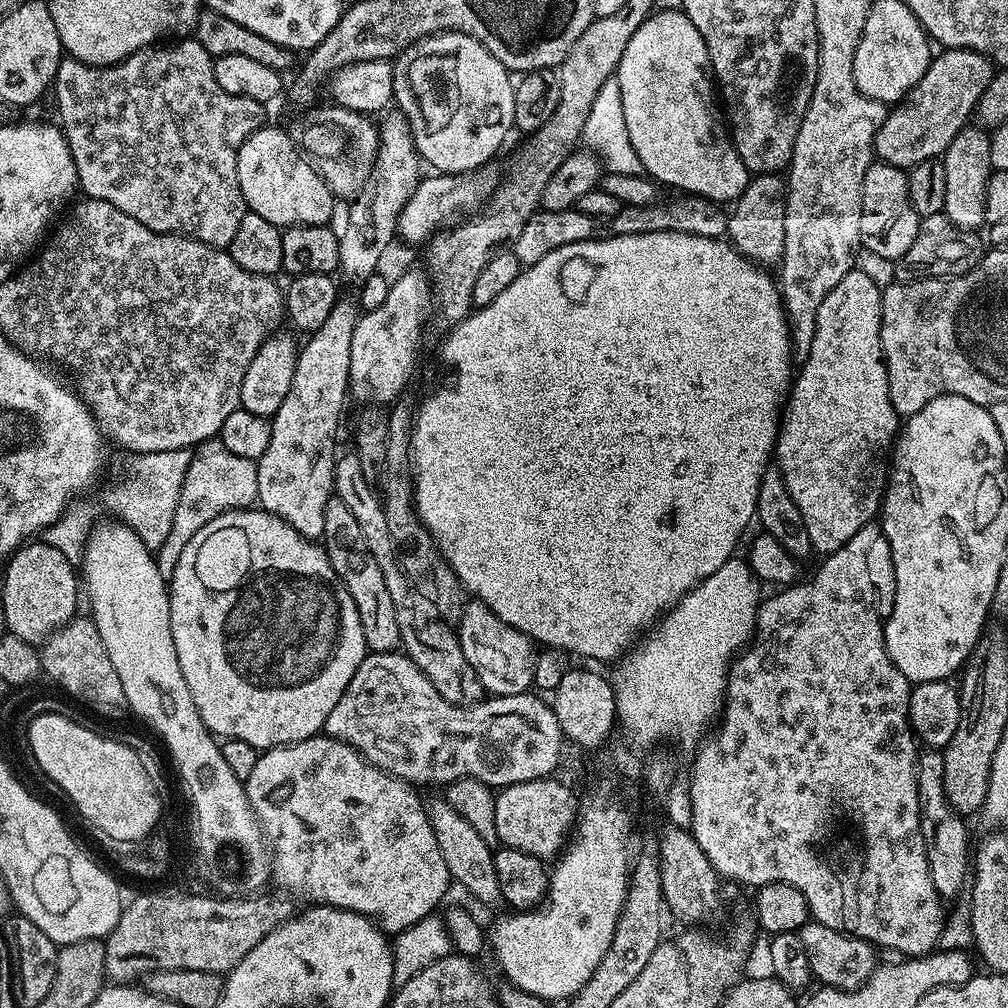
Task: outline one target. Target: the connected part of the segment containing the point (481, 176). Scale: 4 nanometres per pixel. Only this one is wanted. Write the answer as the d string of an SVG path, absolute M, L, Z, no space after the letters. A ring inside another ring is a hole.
M492 166L478 168L474 172L431 175L425 175L414 194L410 194L396 223L399 239L404 239L408 244L423 245L437 232L449 227L461 214L472 214L483 209L502 179L501 173L496 173Z

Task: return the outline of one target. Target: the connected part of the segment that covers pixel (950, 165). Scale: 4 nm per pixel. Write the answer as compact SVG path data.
M965 126L943 154L946 170L946 202L943 213L956 228L980 230L986 224L986 190L994 169L990 162L989 133L983 127L972 127Z

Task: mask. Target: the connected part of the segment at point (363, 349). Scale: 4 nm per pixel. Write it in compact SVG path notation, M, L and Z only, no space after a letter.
M419 267L401 274L397 280L390 283L390 294L386 294L382 306L378 310L370 310L361 315L354 326L354 338L350 338L350 378L348 386L353 397L360 402L367 402L372 406L388 406L397 399L396 396L408 384L412 371L416 368L416 355L420 352L420 339L424 336L424 319L431 317L434 312L432 298L432 281L428 279L427 271Z

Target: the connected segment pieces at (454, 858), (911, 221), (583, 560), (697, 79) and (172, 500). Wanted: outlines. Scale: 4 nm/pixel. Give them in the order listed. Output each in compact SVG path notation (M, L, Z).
M438 798L433 805L429 805L429 819L438 841L439 850L446 861L449 877L456 881L480 903L488 906L501 905L501 891L498 885L498 874L495 873L495 853L491 845L486 843L474 826L466 821L448 802Z
M872 163L866 170L866 178L862 178L861 245L884 260L903 261L918 234L921 219L910 202L907 171L892 164Z
M655 232L655 233L654 233L654 234L626 234L626 235L625 235L625 236L610 236L610 237L607 237L607 238L593 238L593 239L590 239L590 240L587 240L587 241L586 241L586 242L574 242L574 243L573 243L573 244L571 244L571 245L570 245L570 246L558 246L558 250L550 250L550 254L546 254L546 258L542 258L542 262L534 262L534 263L533 263L533 264L529 264L529 265L527 265L527 267L525 267L525 268L524 268L524 269L523 269L523 270L522 270L522 271L520 271L520 273L519 273L519 274L518 274L518 278L514 278L514 282L510 282L510 286L506 286L506 290L502 290L502 294L498 294L498 298L494 298L494 302L490 302L490 303L489 303L489 304L487 304L487 306L486 306L486 307L485 307L485 308L476 308L476 309L475 309L475 310L473 310L473 311L471 311L471 312L469 312L469 313L468 313L468 317L467 317L467 318L465 318L465 320L463 320L463 321L462 321L462 323L461 323L461 324L456 324L456 325L454 325L454 327L453 327L453 328L451 328L451 329L450 329L450 331L449 331L449 332L448 332L448 333L447 333L447 335L445 335L445 336L448 336L448 337L446 337L446 338L445 338L445 340L444 340L444 341L442 341L442 342L441 342L441 344L440 344L440 373L438 373L438 374L437 374L437 376L436 376L436 385L434 385L434 386L433 386L433 388L432 388L432 389L430 389L430 390L429 390L429 392L428 392L428 393L426 393L426 394L425 394L425 396L424 396L424 397L422 397L422 398L421 398L421 400L420 400L420 405L418 405L418 406L417 406L417 405L415 405L415 408L414 408L414 419L413 419L413 421L412 421L412 442L411 442L411 445L410 445L410 468L411 468L411 471L412 471L412 472L413 472L413 473L414 473L414 503L415 503L415 506L416 506L416 513L417 513L417 514L418 514L418 515L420 515L420 523L421 523L421 524L423 524L423 525L424 525L424 527L425 527L425 528L427 528L427 530L428 530L428 532L429 532L429 533L430 533L430 535L431 535L431 536L432 536L432 541L434 541L434 542L435 542L435 544L436 544L436 549L437 549L437 550L439 550L439 551L440 551L440 555L441 555L441 556L443 556L443 557L444 557L444 560L445 560L445 561L446 561L446 563L448 563L448 564L449 564L449 565L450 565L450 567L451 567L451 568L452 568L452 570L453 570L453 572L454 572L454 574L455 574L455 575L456 575L456 576L457 576L457 577L458 577L458 578L459 578L459 579L460 579L460 581L462 581L462 583L464 583L464 590L465 590L465 593L468 593L468 594L471 594L471 595L472 595L472 596L473 596L473 597L475 597L475 599L477 599L477 600L481 600L481 602L482 602L482 603L484 603L484 604L485 604L485 605L486 605L486 606L490 606L490 610L494 610L494 614L498 614L498 618L502 618L502 622L506 622L506 623L507 623L507 624L509 624L509 625L510 625L510 626L514 626L514 630L518 630L518 631L519 631L519 632L521 632L521 633L522 633L522 634L526 634L526 635L527 635L527 636L529 636L529 637L530 637L530 638L531 638L531 640L533 640L533 642L535 642L535 643L536 643L536 644L537 644L537 645L540 645L540 646L543 646L543 647L544 647L544 648L560 648L560 649L561 649L561 650L562 650L562 651L563 651L563 652L566 652L566 653L569 653L569 654L571 654L571 655L572 655L572 656L573 656L573 657L576 657L576 656L585 656L585 658L586 658L586 659L588 659L588 660L616 660L616 659L617 659L617 660L616 660L616 661L619 661L619 660L620 660L620 659L621 659L621 657L623 657L623 656L624 656L624 655L625 655L625 653L627 653L627 652L628 652L628 651L629 651L629 649L631 649L631 648L632 648L632 647L633 647L633 645L635 645L635 644L636 644L636 643L637 643L637 641L639 641L639 640L640 640L640 639L641 639L641 636L642 636L642 631L641 631L641 632L640 632L640 628L644 628L644 627L645 627L645 628L644 628L644 629L647 629L647 628L648 628L648 627L649 627L649 626L652 626L652 625L655 625L655 624L656 624L656 623L657 623L657 621L659 621L659 619L660 619L660 617L661 617L661 616L663 616L663 615L664 615L664 613L665 613L665 612L667 612L667 611L668 611L668 609L670 609L670 608L673 608L673 606L674 606L674 605L676 605L676 604L677 604L677 603L678 603L678 602L679 602L679 601L680 601L680 599L681 599L681 598L682 598L682 597L683 597L683 596L685 596L685 594L686 594L686 593L687 593L687 592L688 592L688 591L689 591L689 590L691 590L691 589L692 589L692 588L693 588L693 587L694 587L694 586L698 586L698 585L699 585L699 584L701 584L701 582L702 582L702 581L703 581L703 580L705 580L705 579L706 579L706 578L710 578L710 574L714 574L714 570L718 570L718 566L722 566L722 565L723 565L723 564L724 564L724 563L725 563L725 562L727 562L727 560L731 560L731 559L733 559L733 556L734 556L734 553L735 553L735 552L732 552L732 551L734 551L734 550L735 550L735 548L736 548L736 543L738 543L738 542L739 542L739 540L740 540L740 535L742 535L742 534L743 534L743 532L744 532L744 531L746 531L746 530L747 530L747 528L748 528L748 523L750 523L750 522L751 522L751 523L753 523L753 521L755 521L755 520L756 520L756 503L757 503L757 502L758 502L758 486L759 486L759 485L760 485L760 483L761 483L761 482L762 482L762 478L763 478L763 477L764 477L764 472L765 472L765 470L766 470L766 469L767 469L767 468L768 468L768 467L769 467L769 466L770 466L770 461L771 461L771 460L772 460L772 459L773 459L773 456L774 456L774 449L775 449L775 446L776 446L776 438L777 438L777 435L778 435L778 425L779 425L779 423L780 423L780 421L781 421L781 419L782 419L782 397L783 397L783 396L784 396L784 395L785 395L785 393L787 393L787 392L788 392L788 391L789 391L789 388L790 388L790 385L791 385L791 384L792 384L792 383L793 383L793 380L794 380L794 357L793 357L793 355L792 355L792 338L791 338L791 335L790 335L790 333L789 333L789 330L788 330L788 313L787 313L787 312L785 312L785 311L784 311L784 300L783 300L783 298L782 298L782 297L781 297L781 296L780 296L780 290L779 290L779 287L778 287L778 284L777 284L777 281L776 281L776 280L775 280L775 279L773 279L773 277L772 277L772 280L771 280L771 278L770 278L770 277L768 277L768 276L767 276L767 274L766 274L766 273L764 273L764 272L767 272L767 271L765 271L765 269L764 269L764 268L763 268L763 267L761 267L761 265L760 265L760 264L758 264L758 263L753 263L753 262L752 262L752 261L751 261L751 260L748 260L748 259L747 259L747 257L745 257L745 256L743 256L743 255L742 255L742 253L740 253L740 252L738 252L738 251L736 251L736 250L735 250L735 249L734 249L734 247L733 247L733 246L732 246L732 244L730 244L730 243L729 243L729 241L728 241L728 240L727 240L727 239L724 239L724 238L721 238L721 239L719 239L719 240L711 240L711 239L710 239L710 238L706 238L706 237L705 237L705 236L699 236L699 235L698 235L698 234L682 234L682 233L681 233L681 232Z
M653 11L642 26L634 30L634 38L630 38L630 43L626 45L626 54L622 54L622 62L616 68L614 77L622 94L624 125L626 130L630 130L630 143L638 158L642 158L645 173L657 185L669 184L672 188L680 188L676 190L681 193L704 196L707 200L735 202L746 190L750 173L732 145L721 109L720 112L716 109L718 96L714 91L714 77L710 71L712 63L706 42L702 42L702 34L698 34L694 22L690 22L685 12L675 11Z
M190 448L129 455L124 464L124 477L113 488L108 488L101 494L101 506L108 511L109 517L130 526L147 548L157 550L166 541L170 526L173 525L174 510L177 509L178 496L192 455L193 449Z

